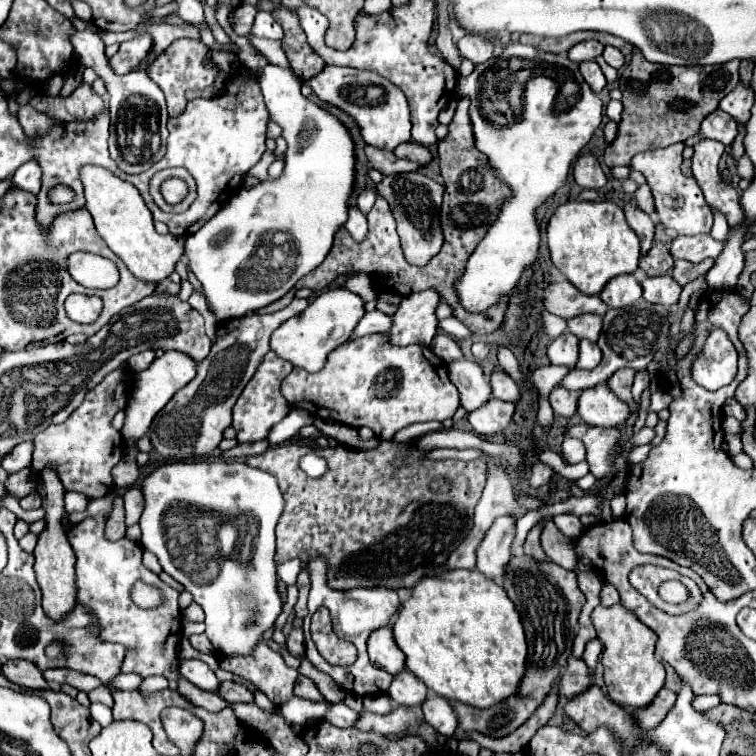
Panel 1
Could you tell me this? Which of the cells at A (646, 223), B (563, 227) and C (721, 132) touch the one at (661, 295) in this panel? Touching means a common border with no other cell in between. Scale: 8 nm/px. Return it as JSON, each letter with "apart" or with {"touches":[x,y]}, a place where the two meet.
{"A":"apart","B":{"touches":[642,290]},"C":"apart"}

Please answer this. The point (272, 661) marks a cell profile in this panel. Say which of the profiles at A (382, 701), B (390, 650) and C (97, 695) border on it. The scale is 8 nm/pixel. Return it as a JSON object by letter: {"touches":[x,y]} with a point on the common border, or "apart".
{"A":"apart","B":"apart","C":"apart"}

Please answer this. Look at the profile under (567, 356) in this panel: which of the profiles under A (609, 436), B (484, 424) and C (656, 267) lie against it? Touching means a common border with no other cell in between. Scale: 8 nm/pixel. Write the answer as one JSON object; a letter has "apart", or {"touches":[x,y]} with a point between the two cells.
{"A":"apart","B":"apart","C":"apart"}

